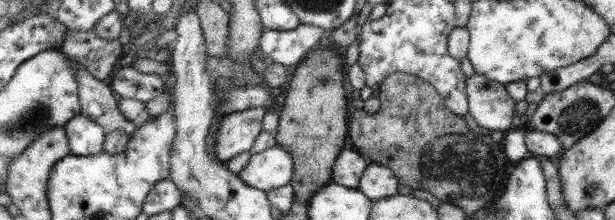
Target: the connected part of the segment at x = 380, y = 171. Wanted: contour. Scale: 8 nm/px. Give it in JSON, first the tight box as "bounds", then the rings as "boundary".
{"bounds":[357,161,398,202],"boundary":[[[369,161],[357,184],[357,189],[372,202],[395,195],[396,188],[398,188],[398,184],[392,171],[385,166]]]}

